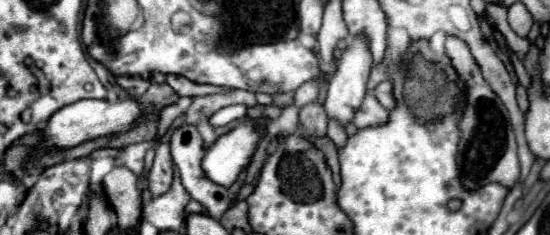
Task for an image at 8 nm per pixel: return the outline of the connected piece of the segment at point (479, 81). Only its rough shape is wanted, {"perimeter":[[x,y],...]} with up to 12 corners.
{"perimeter":[[460,39],[446,55],[466,85],[462,185],[520,179],[508,111]]}

